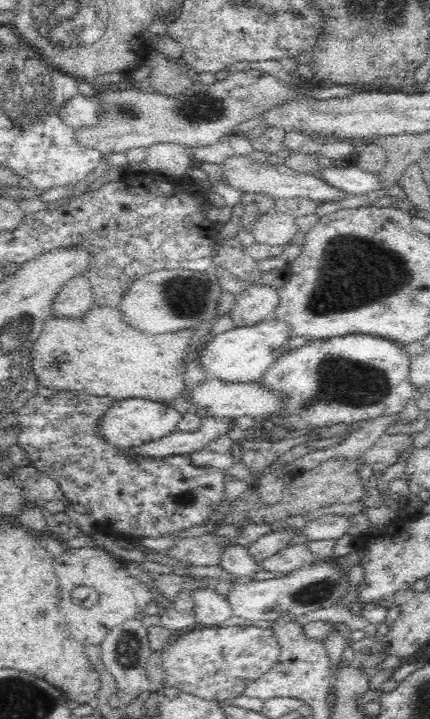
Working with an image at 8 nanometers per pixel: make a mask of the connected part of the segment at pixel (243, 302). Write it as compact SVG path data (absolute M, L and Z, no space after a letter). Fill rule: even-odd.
M251 284L235 296L230 315L236 327L253 325L272 317L279 300L276 287Z

